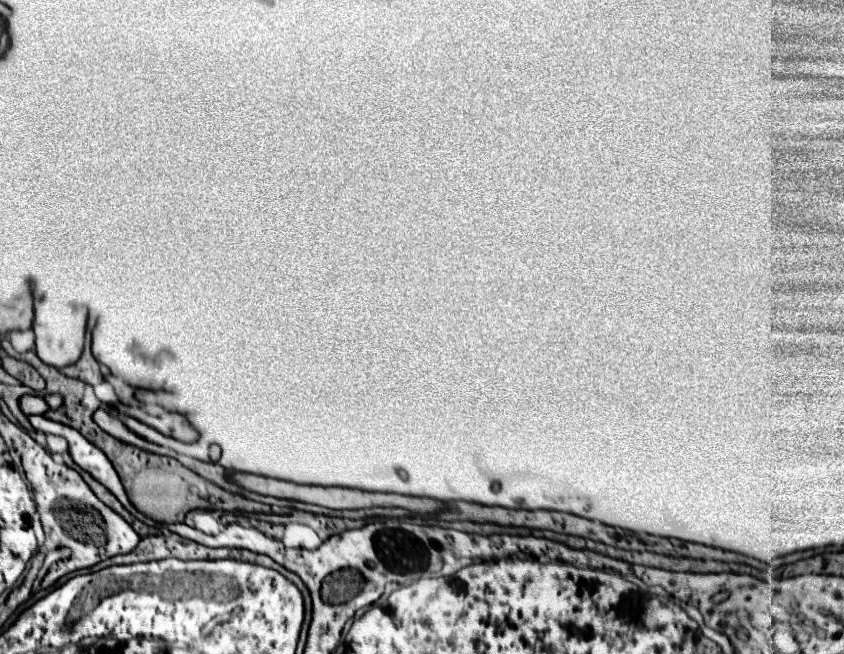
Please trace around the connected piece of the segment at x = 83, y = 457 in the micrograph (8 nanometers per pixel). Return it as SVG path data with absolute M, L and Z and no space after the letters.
M29 416L29 422L35 430L43 430L45 434L63 436L69 442L69 454L71 454L73 462L79 468L83 468L85 472L89 472L95 480L99 480L99 484L109 488L121 500L121 494L125 494L123 484L121 484L115 468L111 468L111 462L107 460L107 456L103 452L99 452L99 448L95 448L89 440L79 436L79 432L75 432L71 426L47 420L45 416Z

